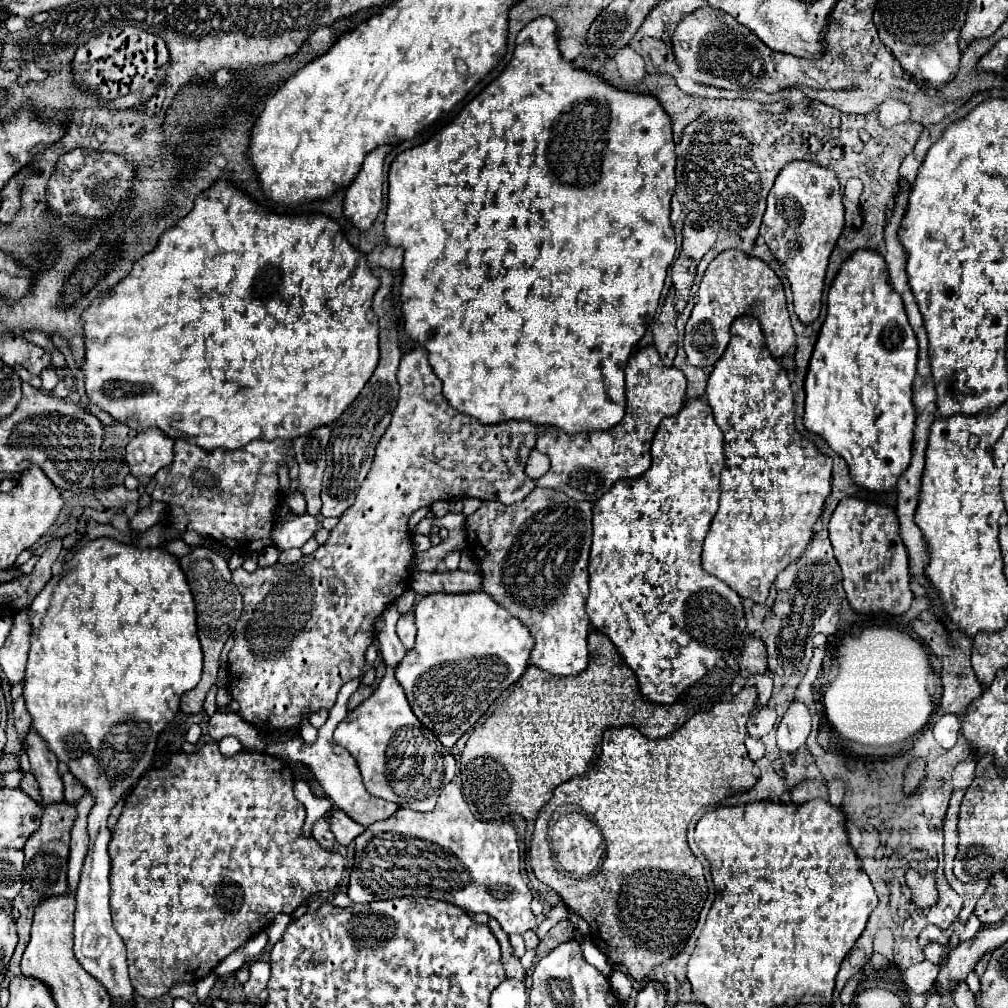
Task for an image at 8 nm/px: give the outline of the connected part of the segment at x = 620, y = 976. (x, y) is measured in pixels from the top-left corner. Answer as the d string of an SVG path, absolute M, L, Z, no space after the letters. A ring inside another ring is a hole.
M615 970L611 974L611 988L621 1002L627 1002L627 998L631 998L631 992L633 992L633 982L627 974L623 974L621 970Z

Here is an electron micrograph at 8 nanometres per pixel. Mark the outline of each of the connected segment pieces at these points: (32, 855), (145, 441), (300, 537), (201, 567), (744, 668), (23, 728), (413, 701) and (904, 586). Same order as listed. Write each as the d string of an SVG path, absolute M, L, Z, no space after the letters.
M51 804L43 812L43 820L37 832L31 834L27 840L23 852L25 852L25 864L23 864L23 888L19 892L21 900L33 906L39 906L47 898L61 896L67 892L67 856L69 856L69 834L77 812L71 804Z
M157 428L141 432L127 446L125 460L131 476L155 476L157 470L173 460L173 440L163 432L157 432Z
M305 514L293 516L287 522L277 522L273 528L273 542L277 550L301 548L309 538L313 538L317 530L317 518Z
M193 548L187 556L179 558L179 566L187 576L187 582L191 586L191 594L195 598L195 608L197 608L197 626L199 626L199 640L203 646L203 656L205 656L205 664L203 664L203 676L199 680L199 684L185 692L181 696L181 712L185 714L193 714L193 712L201 712L203 710L203 702L205 696L209 692L209 688L215 684L217 680L217 672L219 672L219 654L227 642L227 638L233 634L235 630L235 622L241 616L241 594L237 592L237 588L231 582L231 572L227 566L227 560L209 550L209 548Z
M749 636L745 640L741 660L739 660L739 670L743 678L767 672L767 652L765 652L765 644L759 638Z
M22 695L13 703L13 719L18 738L24 746L24 739L31 728L32 720L25 708L25 701Z
M483 590L471 594L429 594L415 606L415 624L415 646L407 650L405 658L395 666L395 678L403 686L415 716L445 748L451 748L485 714L495 698L521 678L533 648L533 638L517 618L509 616L509 612Z
M859 498L841 500L829 522L829 538L843 572L847 600L855 612L885 612L901 616L909 610L913 600L913 592L909 588L909 558L899 536L897 514L891 508Z

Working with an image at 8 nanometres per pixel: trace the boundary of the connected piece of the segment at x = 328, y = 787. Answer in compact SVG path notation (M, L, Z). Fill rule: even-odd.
M351 680L351 682L347 682L347 684L339 690L337 702L335 702L335 706L329 710L327 722L319 728L319 736L317 736L315 744L307 746L301 738L287 738L287 740L279 740L279 742L275 742L275 744L269 744L269 746L265 748L265 752L271 754L273 758L283 760L283 762L305 760L305 764L309 764L309 768L313 768L313 774L315 774L317 782L321 784L321 788L325 790L327 798L331 798L333 804L337 804L337 808L341 808L343 812L347 812L349 818L357 820L357 822L363 824L363 826L371 826L371 824L377 822L377 820L389 818L399 806L393 804L393 802L385 802L383 798L371 796L371 794L365 790L365 786L361 784L361 774L359 774L359 768L357 768L353 756L333 742L333 730L335 730L335 726L345 718L345 714L347 714L347 700L349 700L349 696L359 688L359 684L361 684L361 680Z

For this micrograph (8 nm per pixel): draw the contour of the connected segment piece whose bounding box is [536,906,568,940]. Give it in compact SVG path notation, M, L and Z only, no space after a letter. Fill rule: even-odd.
M554 907L549 913L548 918L537 927L536 934L540 940L544 938L546 933L554 927L559 921L568 917L567 911L564 907Z

